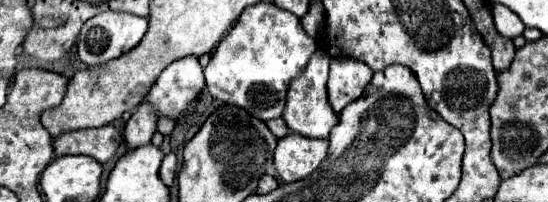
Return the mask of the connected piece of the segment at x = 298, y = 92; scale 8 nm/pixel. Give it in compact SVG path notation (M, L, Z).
M318 50L310 62L308 68L294 80L288 88L288 98L286 98L286 108L282 112L282 118L290 132L308 136L308 138L328 138L330 130L338 124L338 114L332 112L332 106L328 104L326 96L326 80L328 80L328 64L330 56L322 50Z

